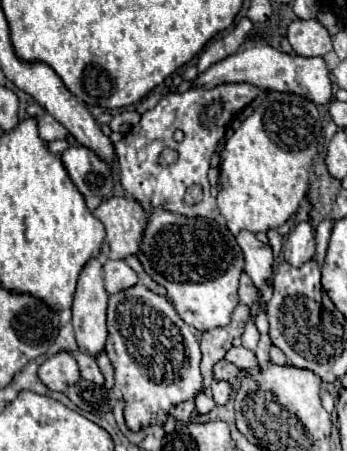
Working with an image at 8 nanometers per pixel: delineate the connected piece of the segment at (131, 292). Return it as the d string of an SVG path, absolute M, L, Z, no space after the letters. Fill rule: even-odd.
M143 282L127 288L119 294L109 296L107 308L107 328L109 338L105 352L115 368L115 386L121 390L121 398L125 402L125 422L131 432L139 432L147 426L163 426L171 414L171 410L187 400L195 400L203 392L203 374L201 374L201 346L197 334L191 326L187 326L167 298L149 290Z

